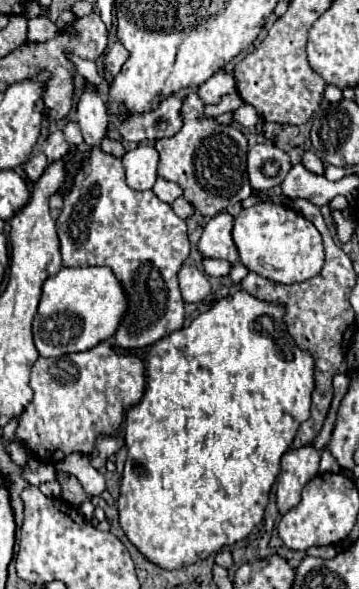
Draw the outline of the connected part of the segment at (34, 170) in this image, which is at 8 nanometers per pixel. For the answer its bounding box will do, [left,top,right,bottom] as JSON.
[22,152,48,180]

